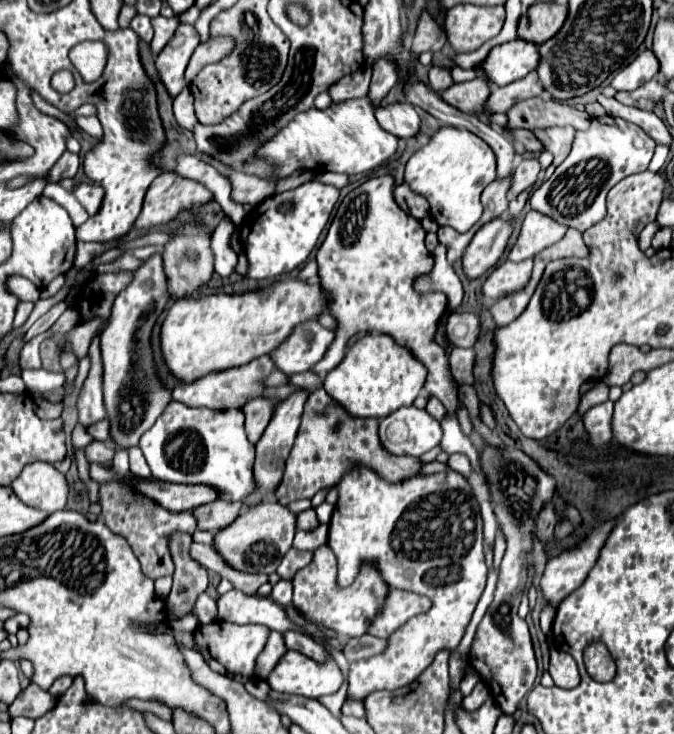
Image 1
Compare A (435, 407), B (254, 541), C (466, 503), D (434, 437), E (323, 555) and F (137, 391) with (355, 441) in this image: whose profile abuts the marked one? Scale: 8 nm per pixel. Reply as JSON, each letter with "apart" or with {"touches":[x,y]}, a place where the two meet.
{"A":"apart","B":{"touches":[279,502]},"C":{"touches":[375,473]},"D":{"touches":[390,451]},"E":"apart","F":"apart"}

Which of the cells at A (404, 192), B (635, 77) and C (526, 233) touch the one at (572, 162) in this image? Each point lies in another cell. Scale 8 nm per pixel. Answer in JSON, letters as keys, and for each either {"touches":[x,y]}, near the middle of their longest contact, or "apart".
{"A":"apart","B":"apart","C":{"touches":[550,216]}}

